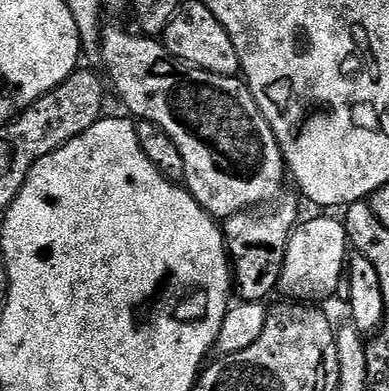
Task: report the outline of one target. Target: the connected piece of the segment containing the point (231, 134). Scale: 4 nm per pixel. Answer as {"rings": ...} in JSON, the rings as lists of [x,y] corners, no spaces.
{"rings":[[[117,26],[104,27],[99,55],[100,61],[105,61],[104,73],[107,78],[109,73],[108,81],[111,86],[113,81],[118,96],[125,101],[126,108],[130,110],[128,113],[134,119],[163,128],[163,132],[175,140],[175,145],[183,156],[184,185],[191,197],[214,220],[243,214],[280,199],[283,194],[281,185],[287,182],[285,157],[281,155],[273,129],[267,124],[259,104],[255,104],[244,81],[240,77],[224,78],[206,70],[194,70],[192,66],[186,66],[171,56],[156,37],[132,33],[128,34]]]}

